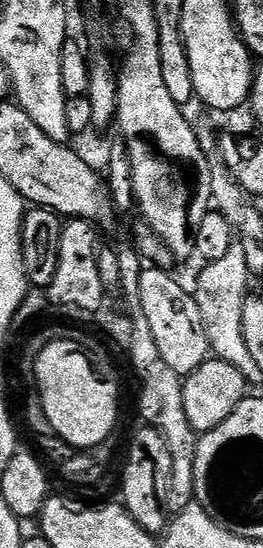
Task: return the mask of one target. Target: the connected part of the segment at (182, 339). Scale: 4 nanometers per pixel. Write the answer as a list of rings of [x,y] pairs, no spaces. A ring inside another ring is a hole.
[[[152,266],[141,273],[141,306],[157,343],[161,361],[165,361],[165,365],[169,365],[180,377],[186,377],[207,362],[212,352],[194,294],[188,289],[186,291],[171,274],[170,270]]]

